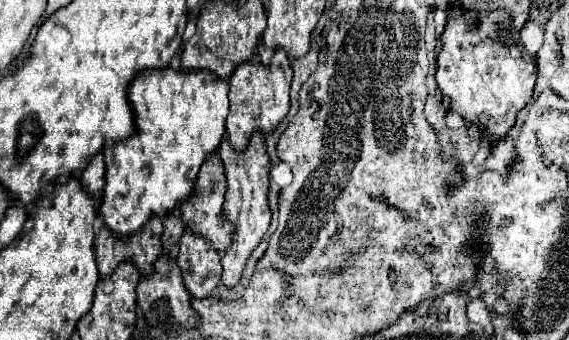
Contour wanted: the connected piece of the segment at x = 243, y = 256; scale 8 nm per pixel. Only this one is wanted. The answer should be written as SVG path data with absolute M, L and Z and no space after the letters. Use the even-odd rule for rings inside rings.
M254 134L250 138L250 144L246 148L246 152L234 152L230 148L230 142L224 138L220 144L220 158L226 166L226 178L228 178L228 192L226 192L226 202L222 208L222 216L234 224L234 238L230 248L226 250L224 258L222 258L222 284L226 288L236 288L242 280L246 262L250 258L250 254L254 252L254 248L260 244L262 236L266 234L270 220L272 220L272 212L268 206L268 186L270 186L270 158L266 154L266 146L264 146L264 138L262 134Z

